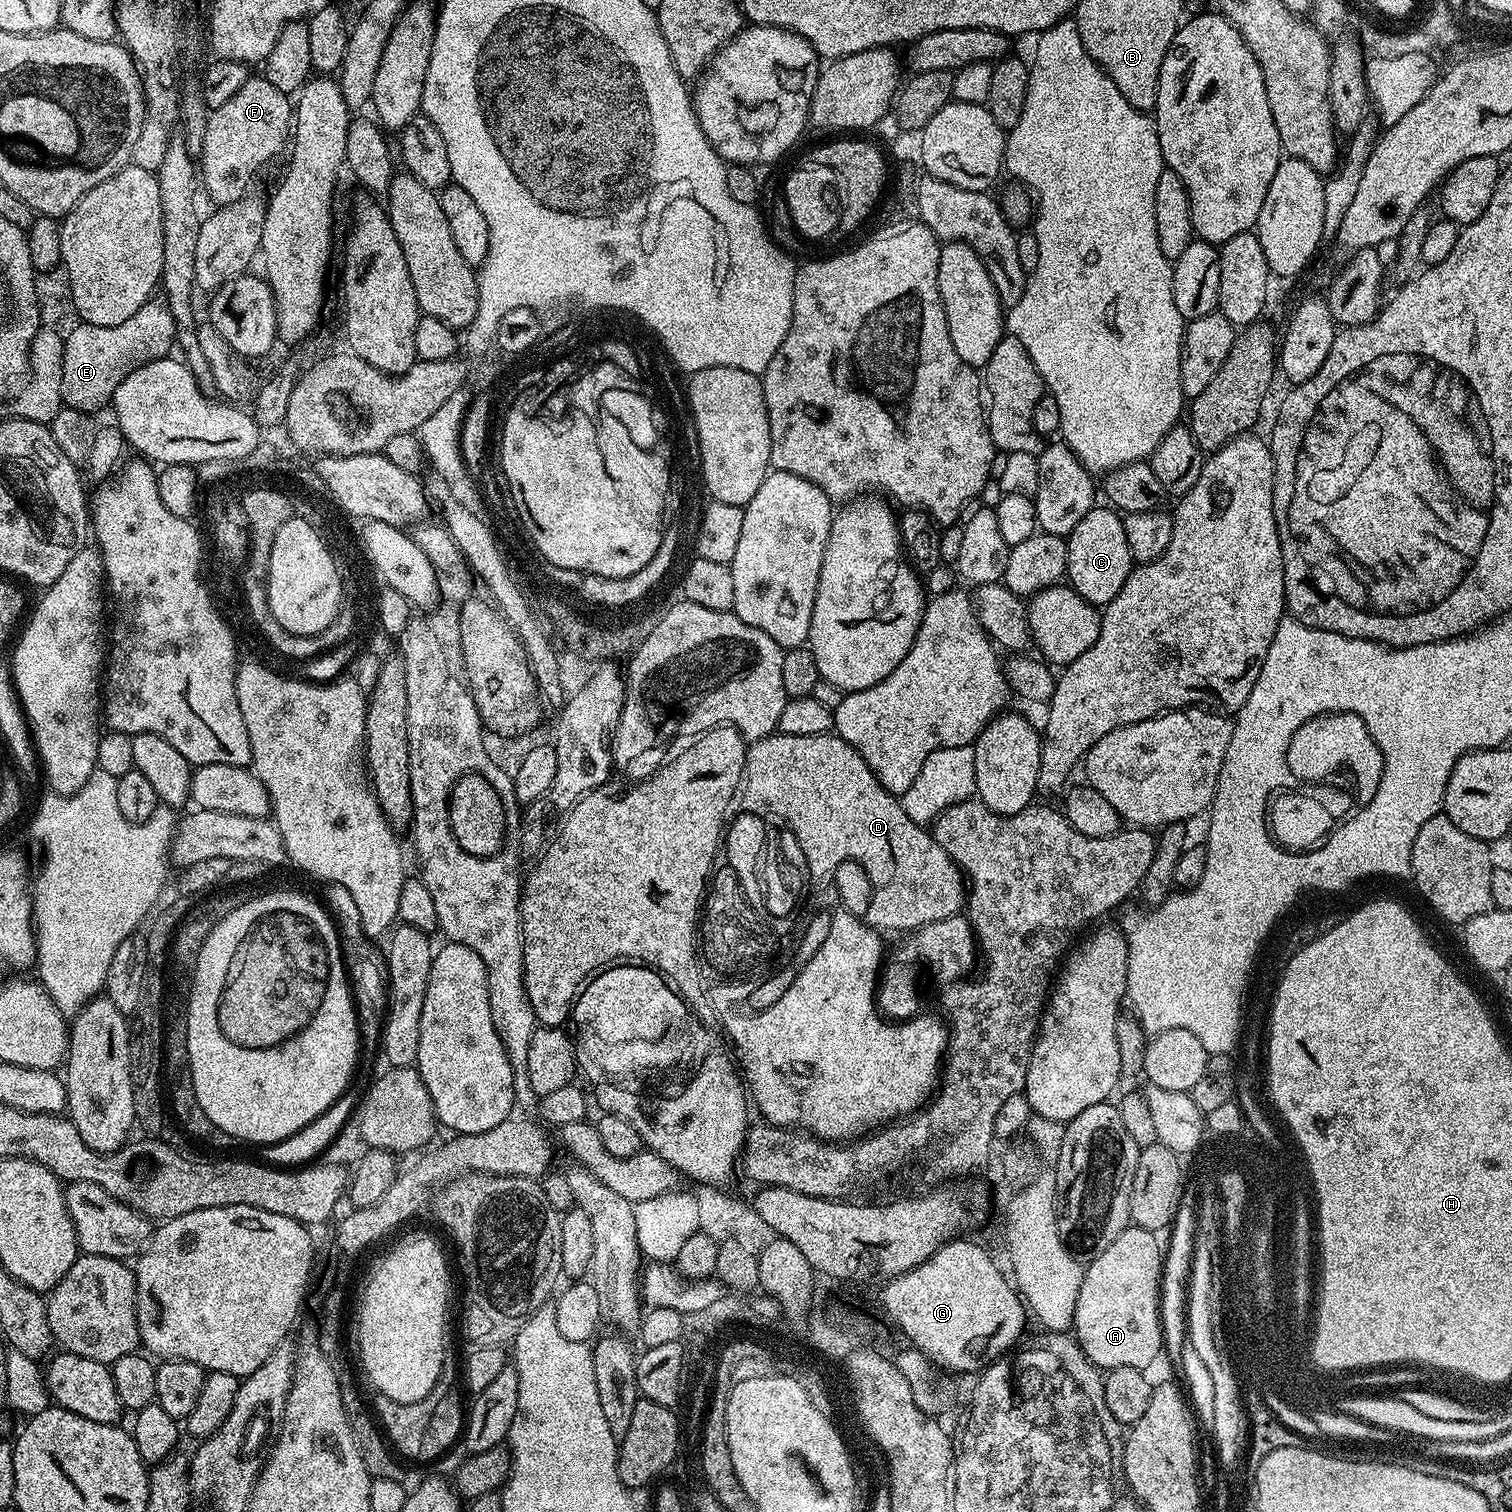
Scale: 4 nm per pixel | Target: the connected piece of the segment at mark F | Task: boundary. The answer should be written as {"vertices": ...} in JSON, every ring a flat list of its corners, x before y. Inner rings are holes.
{"vertices":[[253,75,226,102,209,115,202,154,198,159,198,176,213,205,223,206,241,200,249,191,248,183,263,164,285,151,294,124,294,104,278,86,270,86,263,75]]}

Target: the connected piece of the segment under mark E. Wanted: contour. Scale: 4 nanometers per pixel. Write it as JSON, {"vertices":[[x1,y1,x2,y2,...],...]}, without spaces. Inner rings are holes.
{"vertices":[[163,290,153,293,138,310,138,314,126,318,121,325,97,326,84,321,75,323,68,332,63,333,61,391,65,407,87,416,109,407,114,390,126,374,141,364,165,359,176,346,175,322,170,312,168,296]]}

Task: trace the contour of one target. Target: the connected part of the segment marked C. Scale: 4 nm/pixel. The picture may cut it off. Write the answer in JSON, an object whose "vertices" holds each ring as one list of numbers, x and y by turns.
{"vertices":[[1093,506,1086,514,1086,518,1082,518,1082,522,1078,522,1078,526,1074,526,1074,530,1066,538,1068,541,1067,583,1087,604,1097,606,1109,604,1117,596,1118,590,1122,590,1122,586,1126,586,1126,578,1134,567,1134,561,1130,554,1130,542,1126,542,1126,530,1121,513,1108,506,1100,507]]}

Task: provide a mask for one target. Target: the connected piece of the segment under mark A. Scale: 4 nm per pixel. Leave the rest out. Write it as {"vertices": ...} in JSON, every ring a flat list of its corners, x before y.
{"vertices":[[1129,1226,1122,1230,1122,1234,1118,1234,1118,1238,1114,1238,1114,1242,1110,1242,1110,1246,1106,1246,1106,1250,1102,1250,1091,1260,1087,1261,1084,1277,1082,1278,1082,1286,1078,1290,1078,1302,1074,1306,1074,1318,1072,1319,1072,1328,1076,1336,1080,1339,1080,1348,1100,1367,1100,1370,1109,1368,1117,1368,1118,1366,1134,1366,1135,1368,1151,1369,1150,1366,1159,1356,1162,1356,1162,1345,1164,1342,1163,1330,1160,1320,1160,1289,1161,1289,1161,1273,1162,1273,1162,1240,1157,1233]]}

